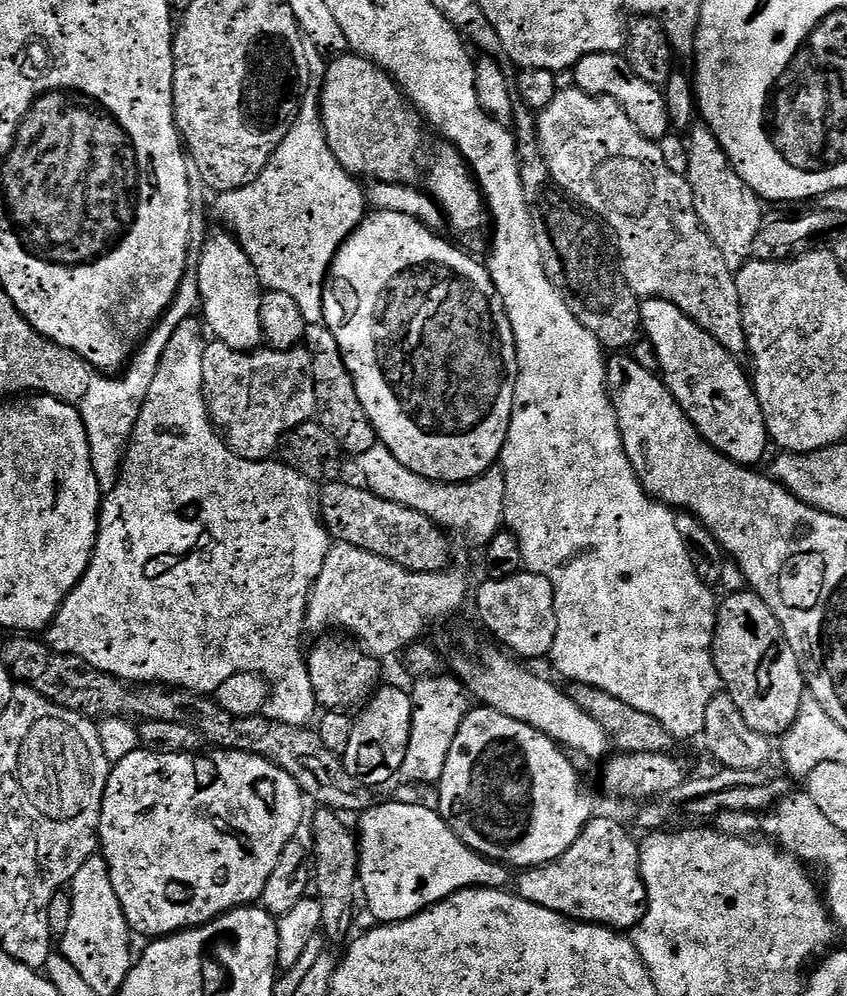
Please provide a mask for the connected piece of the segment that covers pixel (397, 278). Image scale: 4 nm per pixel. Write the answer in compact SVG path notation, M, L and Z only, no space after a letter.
M373 211L365 215L360 225L348 235L344 245L336 252L330 280L333 285L336 283L338 291L352 292L352 301L348 304L352 313L345 318L344 325L336 332L337 338L340 339L338 351L344 358L348 373L356 382L358 398L376 428L379 443L389 448L404 466L414 470L414 474L422 478L438 480L442 484L464 484L467 480L476 480L479 476L483 476L500 459L512 425L512 411L516 408L516 383L520 377L520 358L512 320L489 269L483 263L480 265L474 257L467 256L458 245L443 240L440 234L439 231L423 224L421 220L415 220L410 214Z

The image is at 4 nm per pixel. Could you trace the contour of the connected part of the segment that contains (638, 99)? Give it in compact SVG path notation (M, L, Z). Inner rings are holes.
M618 52L590 54L578 61L574 75L576 75L575 87L589 92L592 96L608 96L611 100L617 100L634 122L634 126L638 126L642 135L649 138L661 138L660 136L670 131L670 117L665 93L657 85L638 78L627 55Z

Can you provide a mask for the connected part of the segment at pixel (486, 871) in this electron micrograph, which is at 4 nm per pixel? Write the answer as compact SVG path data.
M413 802L391 803L370 809L358 829L359 879L377 921L409 920L463 888L503 889L507 885L509 865L475 852L434 809Z

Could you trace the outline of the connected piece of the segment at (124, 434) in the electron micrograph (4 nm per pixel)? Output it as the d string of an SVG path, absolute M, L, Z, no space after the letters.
M189 274L180 283L180 293L176 295L176 300L168 309L167 318L157 321L155 328L143 341L125 373L119 376L93 377L90 391L86 394L86 398L81 401L80 409L84 425L87 426L89 440L92 443L92 465L95 466L95 473L98 474L101 491L110 492L118 483L125 448L131 443L131 439L135 435L141 409L149 396L160 360L164 356L166 346L172 337L173 322L182 321L193 315L194 309L192 307L195 304L197 307L199 300L200 281L196 279L195 275Z

